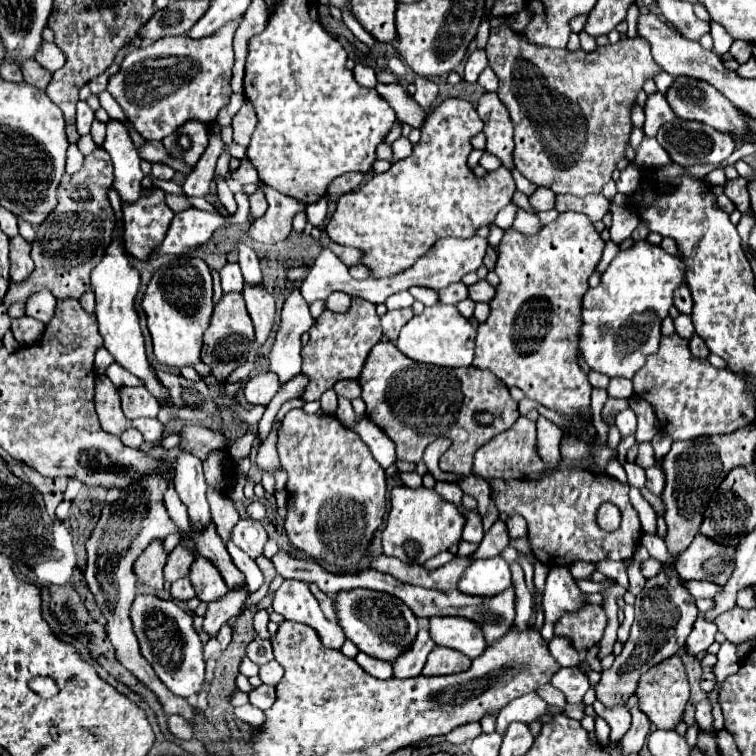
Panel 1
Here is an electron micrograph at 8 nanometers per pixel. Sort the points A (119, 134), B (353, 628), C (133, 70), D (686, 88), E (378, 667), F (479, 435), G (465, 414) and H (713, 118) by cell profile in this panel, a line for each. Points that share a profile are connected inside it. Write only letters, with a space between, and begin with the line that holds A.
A
B
C
D H
E
F G

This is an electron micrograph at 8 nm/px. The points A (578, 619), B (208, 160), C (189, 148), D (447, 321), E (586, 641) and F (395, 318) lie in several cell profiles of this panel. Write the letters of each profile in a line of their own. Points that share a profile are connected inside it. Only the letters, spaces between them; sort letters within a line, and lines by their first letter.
A E
B
C
D
F

